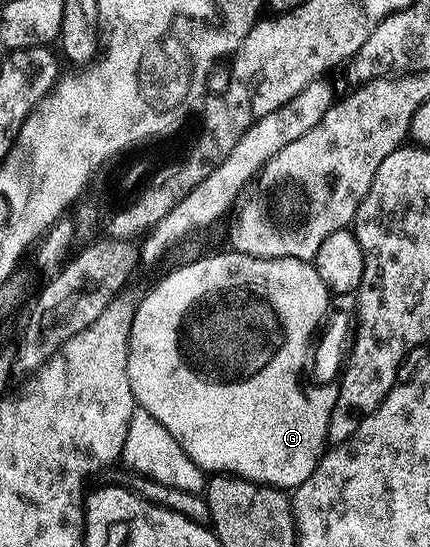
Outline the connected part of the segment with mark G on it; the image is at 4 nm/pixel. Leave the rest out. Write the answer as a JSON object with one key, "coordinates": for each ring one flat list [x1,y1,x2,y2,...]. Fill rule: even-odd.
{"coordinates":[[226,250,217,252,214,256,201,256,190,264,179,265,174,272,167,273,146,296,140,297,135,310,135,322,131,322,127,382,131,382,131,394,136,407,147,410,147,414,151,414,155,422,160,422,171,433,171,438,175,438,175,442,183,446,187,458,191,458,191,462,198,464,207,474,228,474,282,490,297,488,303,482,307,482,307,478,311,478,315,466,327,451,331,410,335,410,335,398,339,398,336,383,314,383,309,389,301,385,301,375,306,375,307,365,311,360,311,341,322,327,330,308,329,288,323,282,323,278,319,278,319,274,308,260,285,257,261,258]]}

